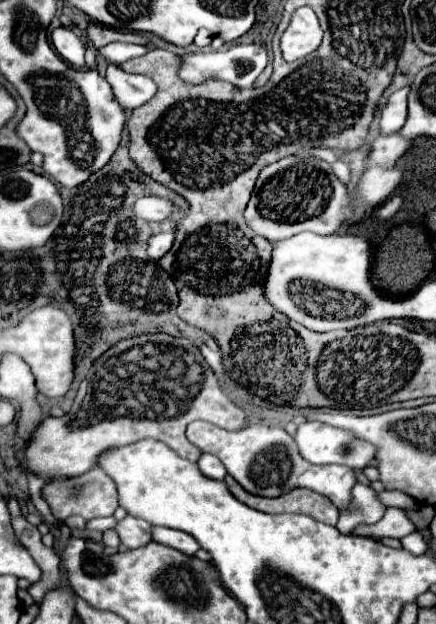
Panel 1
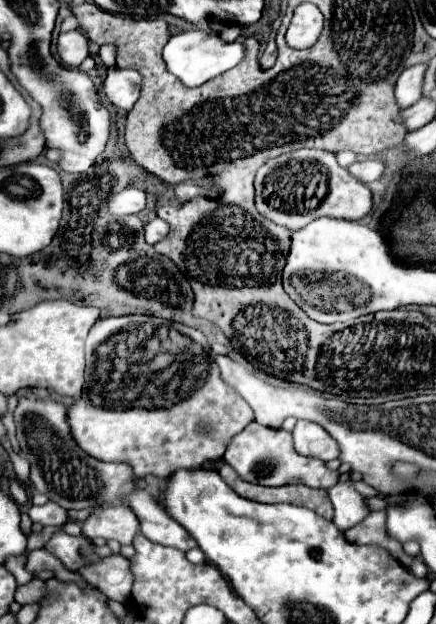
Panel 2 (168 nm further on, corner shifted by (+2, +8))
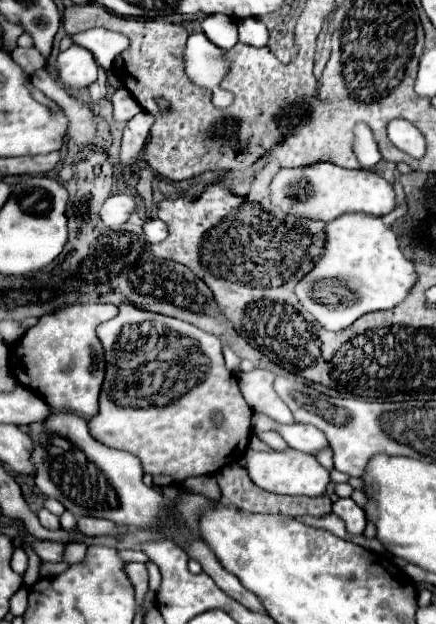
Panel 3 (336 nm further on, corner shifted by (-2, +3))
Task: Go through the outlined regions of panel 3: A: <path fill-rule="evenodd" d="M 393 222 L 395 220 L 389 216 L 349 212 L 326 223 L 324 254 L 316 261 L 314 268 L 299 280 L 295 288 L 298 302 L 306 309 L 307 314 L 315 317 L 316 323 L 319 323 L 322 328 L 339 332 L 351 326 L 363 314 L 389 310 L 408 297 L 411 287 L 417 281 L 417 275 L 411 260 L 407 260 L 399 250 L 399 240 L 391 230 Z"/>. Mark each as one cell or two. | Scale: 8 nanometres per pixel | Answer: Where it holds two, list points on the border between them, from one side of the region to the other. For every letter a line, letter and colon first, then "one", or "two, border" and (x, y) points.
A: one

